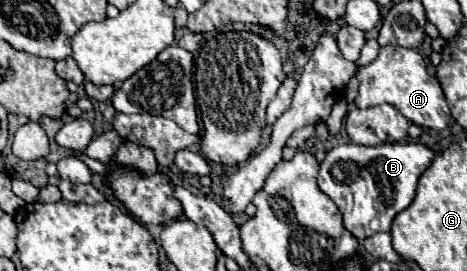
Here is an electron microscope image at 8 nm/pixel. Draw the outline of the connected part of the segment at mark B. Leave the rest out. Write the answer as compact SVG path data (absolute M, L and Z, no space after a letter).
M356 143L336 145L326 151L324 161L320 163L318 187L326 193L344 215L344 225L358 241L374 235L370 223L376 219L376 231L390 231L392 219L396 213L406 209L416 191L416 183L424 169L432 163L436 153L424 143L390 143L378 147L364 147Z

